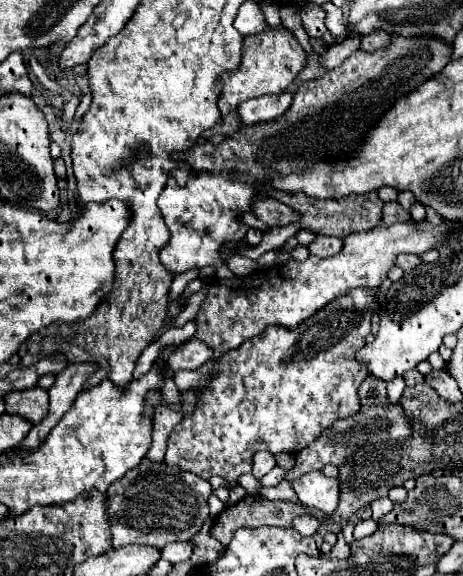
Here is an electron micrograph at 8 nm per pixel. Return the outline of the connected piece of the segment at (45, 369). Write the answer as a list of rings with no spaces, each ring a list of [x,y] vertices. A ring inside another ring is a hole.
[[[62,356],[42,358],[38,364],[34,364],[34,370],[36,370],[38,376],[42,376],[42,374],[58,374],[64,368],[66,368],[66,360]]]

